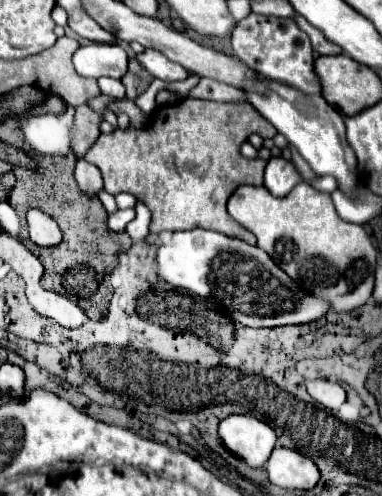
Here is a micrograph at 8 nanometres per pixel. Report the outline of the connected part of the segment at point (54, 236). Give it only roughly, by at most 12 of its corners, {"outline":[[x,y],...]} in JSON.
{"outline":[[28,209],[30,239],[54,247],[62,241],[58,223],[40,209]]}

